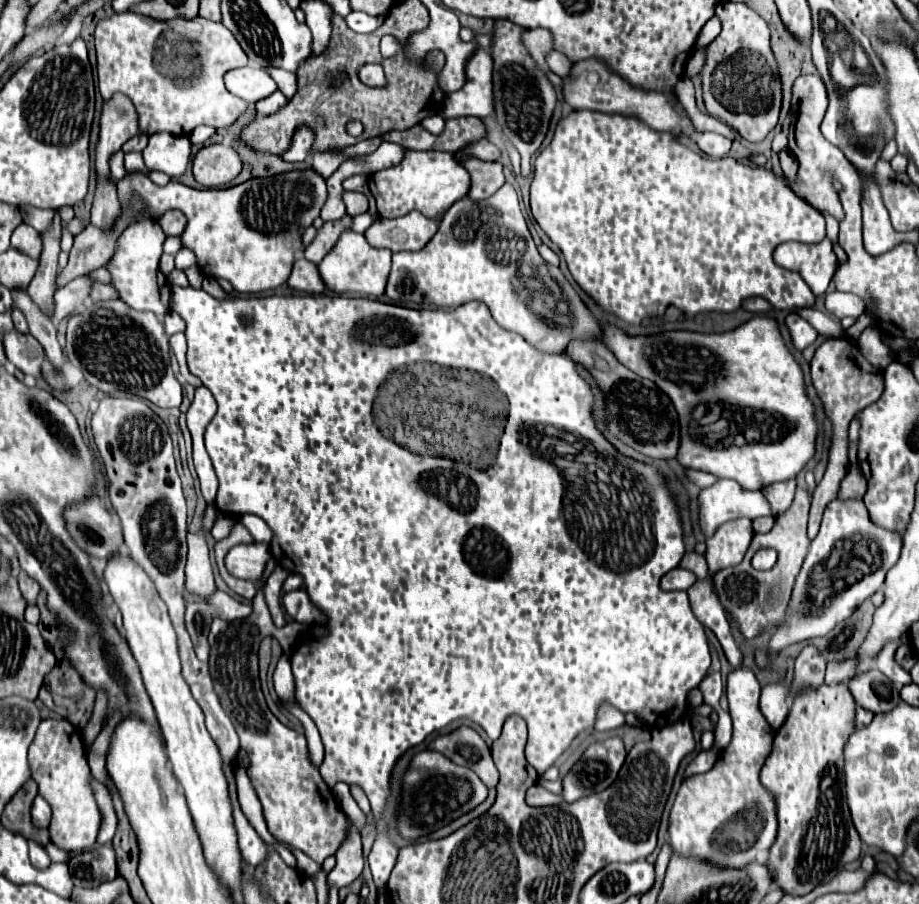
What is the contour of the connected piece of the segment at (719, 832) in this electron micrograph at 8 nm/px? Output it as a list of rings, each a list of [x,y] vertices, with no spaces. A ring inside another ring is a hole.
[[[737,667],[727,677],[727,701],[729,701],[729,715],[733,721],[733,735],[731,743],[721,751],[719,759],[715,761],[713,769],[703,775],[693,775],[683,781],[677,799],[671,809],[669,817],[669,843],[675,853],[683,857],[701,857],[709,859],[721,867],[745,867],[753,863],[761,855],[769,853],[769,847],[777,835],[777,805],[773,803],[773,795],[761,787],[759,771],[771,751],[773,745],[773,727],[767,723],[763,713],[759,711],[759,691],[761,685],[755,679],[753,671],[747,667]]]

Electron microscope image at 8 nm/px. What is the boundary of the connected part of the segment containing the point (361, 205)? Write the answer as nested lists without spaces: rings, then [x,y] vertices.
[[[347,191],[343,195],[343,201],[345,201],[345,207],[347,207],[347,213],[353,217],[353,215],[359,215],[359,213],[365,213],[367,211],[367,197],[363,193],[351,193]]]

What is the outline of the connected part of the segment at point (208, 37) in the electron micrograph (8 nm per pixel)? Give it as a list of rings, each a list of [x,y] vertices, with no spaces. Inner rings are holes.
[[[131,11],[115,13],[97,23],[95,49],[99,91],[103,99],[109,99],[117,91],[125,93],[139,113],[139,129],[145,135],[153,135],[157,131],[189,135],[197,125],[211,125],[215,129],[227,127],[249,107],[249,103],[225,89],[223,75],[229,69],[247,65],[247,55],[233,39],[233,33],[229,33],[229,29],[221,23],[207,21],[203,17],[195,17],[191,21],[157,21]],[[165,27],[173,27],[173,31],[189,35],[189,39],[197,39],[197,51],[201,51],[201,79],[193,79],[189,87],[177,87],[177,83],[169,83],[169,79],[165,79],[165,75],[157,75],[157,67],[153,67],[153,43],[157,41],[157,35],[165,31]]]

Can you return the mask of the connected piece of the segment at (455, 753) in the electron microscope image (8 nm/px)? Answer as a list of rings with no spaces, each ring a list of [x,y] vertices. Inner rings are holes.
[[[461,725],[459,729],[455,729],[447,735],[435,737],[429,743],[429,749],[439,751],[453,763],[475,771],[487,789],[495,787],[499,781],[499,773],[491,759],[491,751],[487,747],[487,743],[479,737],[477,731],[473,731],[467,725]]]

